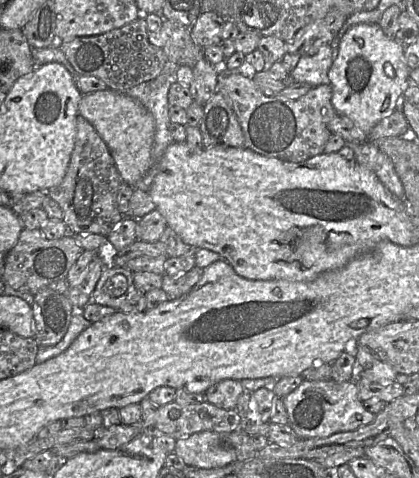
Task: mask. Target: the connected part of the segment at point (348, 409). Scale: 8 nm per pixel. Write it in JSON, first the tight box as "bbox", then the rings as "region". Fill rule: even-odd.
{"bbox":[282,379,376,439],"region":[[[332,379],[303,380],[295,390],[282,399],[288,413],[288,424],[303,439],[353,431],[371,423],[376,416],[363,406],[354,380],[340,383]]]}

